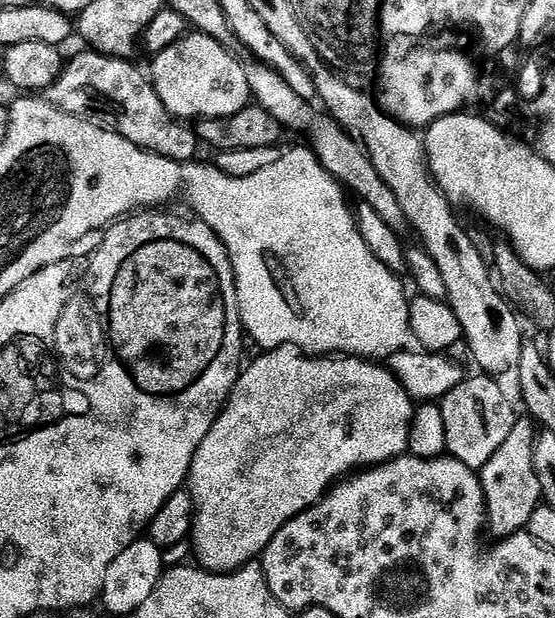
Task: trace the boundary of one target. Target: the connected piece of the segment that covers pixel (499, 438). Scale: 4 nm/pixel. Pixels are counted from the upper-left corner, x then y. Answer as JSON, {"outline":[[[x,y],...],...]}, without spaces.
{"outline":[[[490,376],[479,378],[464,377],[453,392],[449,392],[441,400],[441,416],[445,416],[445,440],[447,454],[461,460],[469,469],[482,471],[489,460],[493,460],[493,452],[505,444],[509,432],[513,432],[513,424],[517,417],[516,407],[507,399],[505,392]]]}

